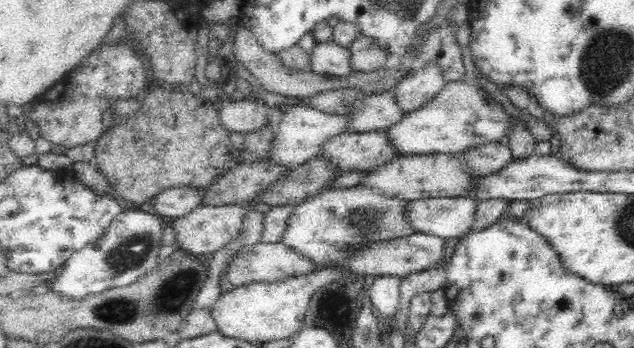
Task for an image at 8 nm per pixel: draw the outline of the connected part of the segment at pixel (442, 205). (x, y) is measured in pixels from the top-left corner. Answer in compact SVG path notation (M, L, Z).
M473 198L418 199L406 205L406 218L419 233L436 235L446 241L471 233L477 201Z

